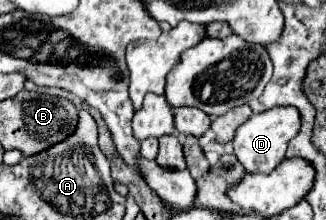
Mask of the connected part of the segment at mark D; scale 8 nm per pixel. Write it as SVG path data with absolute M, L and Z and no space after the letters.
M277 106L261 114L253 114L245 124L237 128L237 134L233 138L235 156L245 166L245 170L251 174L273 172L283 162L287 144L291 142L291 138L299 134L299 128L301 128L301 114L293 106Z

